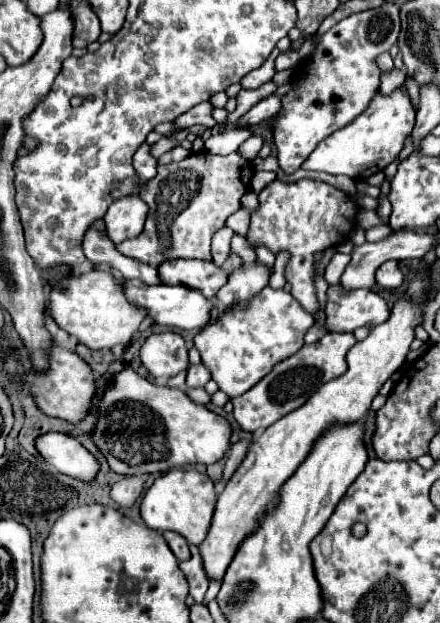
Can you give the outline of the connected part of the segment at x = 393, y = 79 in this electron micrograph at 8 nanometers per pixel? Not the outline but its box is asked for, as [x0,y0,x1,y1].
[379,68,406,95]

